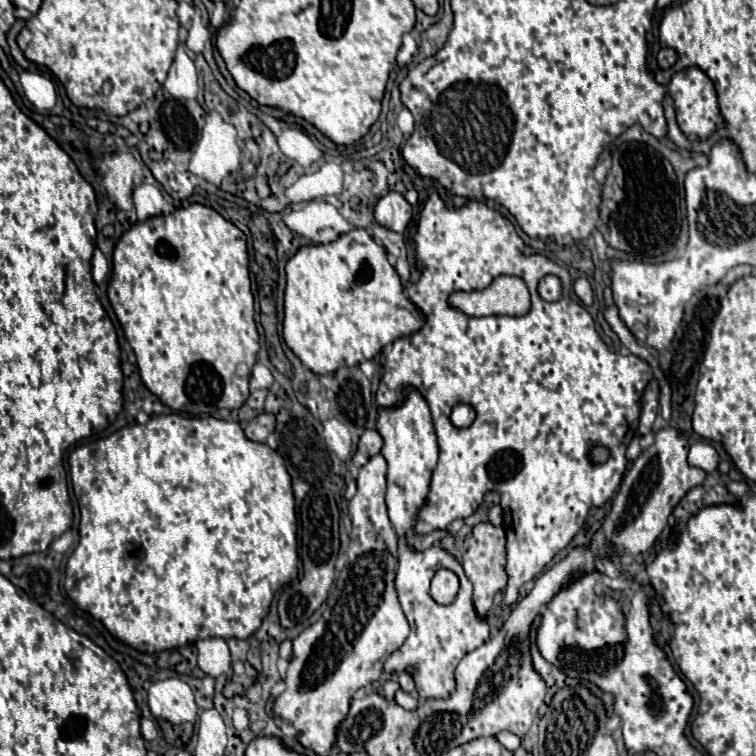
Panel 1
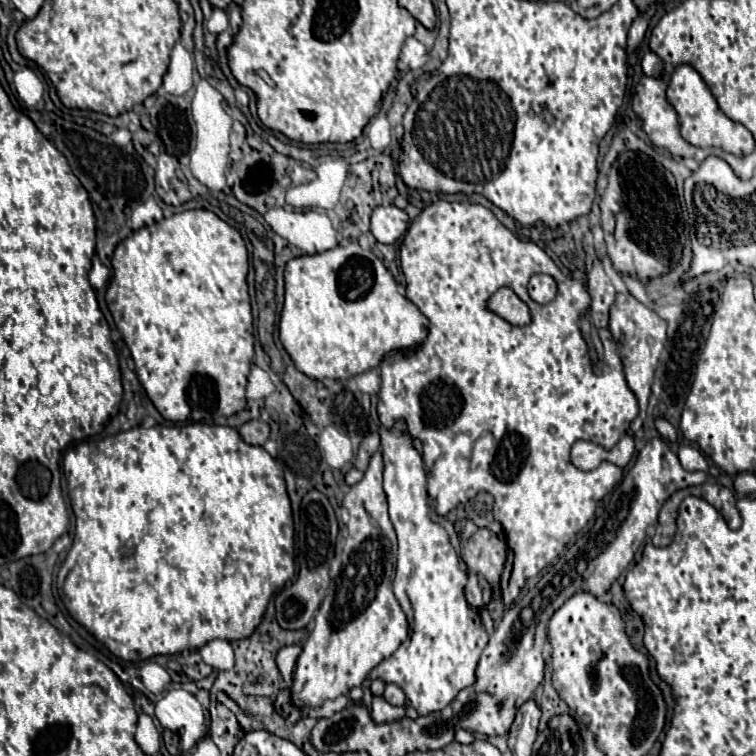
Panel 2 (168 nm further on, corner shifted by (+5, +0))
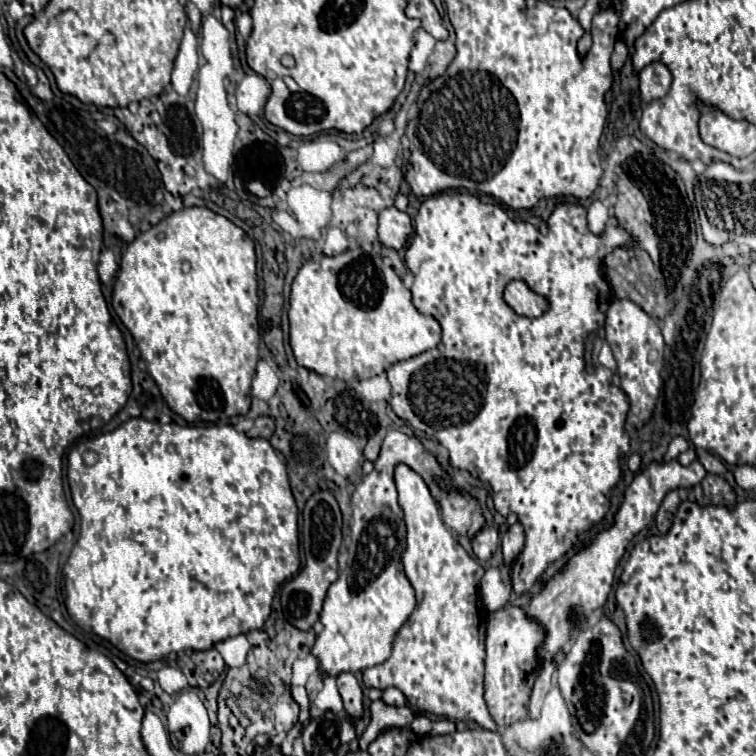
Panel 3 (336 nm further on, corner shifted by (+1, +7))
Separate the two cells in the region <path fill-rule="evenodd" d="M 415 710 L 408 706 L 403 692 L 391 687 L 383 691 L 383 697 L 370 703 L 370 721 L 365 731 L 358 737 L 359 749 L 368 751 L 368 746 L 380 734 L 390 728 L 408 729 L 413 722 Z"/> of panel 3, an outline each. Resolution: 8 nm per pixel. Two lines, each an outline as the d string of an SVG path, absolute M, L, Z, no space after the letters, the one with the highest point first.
M395 687L385 689L383 691L383 697L380 700L391 707L403 707L408 705L403 692L400 692L400 690Z
M376 700L370 703L370 721L365 731L358 737L359 749L368 751L368 746L380 734L390 728L408 729L413 722L415 710L408 705L403 707L387 706L383 701Z

